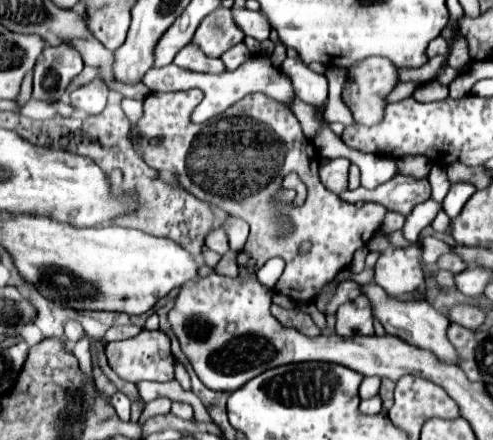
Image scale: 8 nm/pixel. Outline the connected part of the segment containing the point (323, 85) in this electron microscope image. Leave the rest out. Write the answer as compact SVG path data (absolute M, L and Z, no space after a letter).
M299 57L295 59L285 59L281 69L289 75L295 93L313 105L323 105L327 101L327 79L325 75L319 75L315 71L311 71L307 65L303 65L303 61L299 61Z

